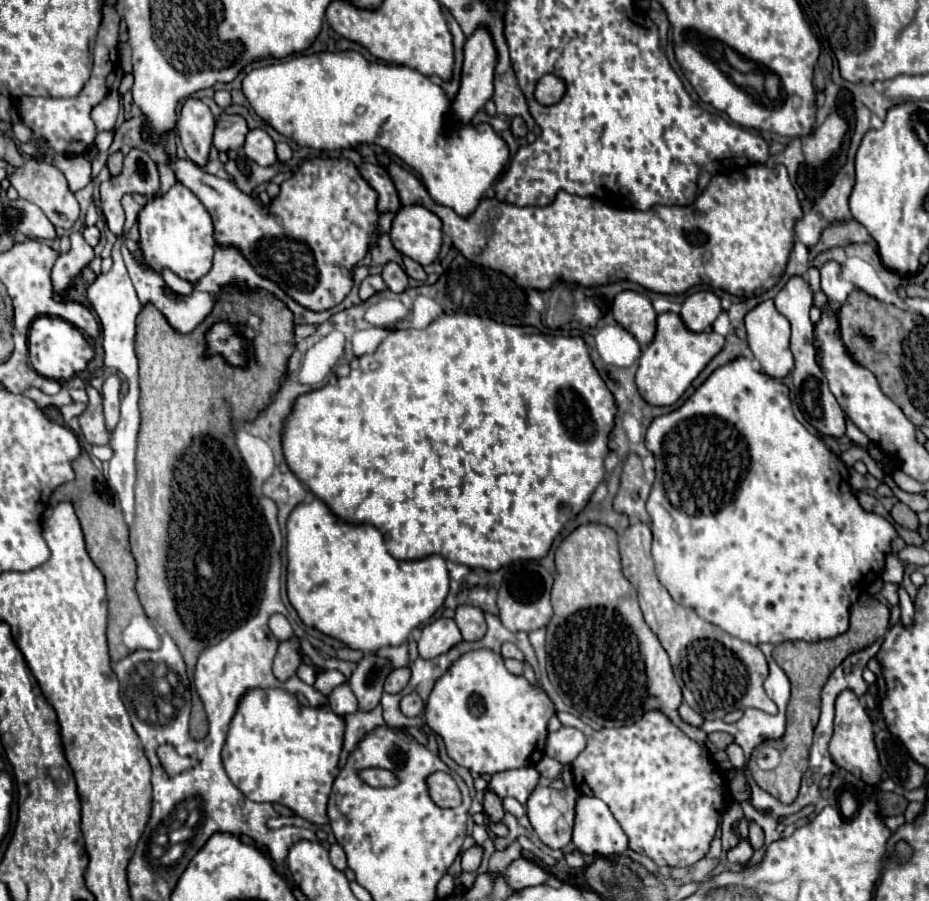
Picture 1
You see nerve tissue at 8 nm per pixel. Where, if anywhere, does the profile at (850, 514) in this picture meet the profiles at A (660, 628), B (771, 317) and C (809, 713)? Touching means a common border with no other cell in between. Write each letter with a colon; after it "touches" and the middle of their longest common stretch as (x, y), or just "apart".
A: touches (689, 606)
B: touches (769, 374)
C: touches (826, 638)

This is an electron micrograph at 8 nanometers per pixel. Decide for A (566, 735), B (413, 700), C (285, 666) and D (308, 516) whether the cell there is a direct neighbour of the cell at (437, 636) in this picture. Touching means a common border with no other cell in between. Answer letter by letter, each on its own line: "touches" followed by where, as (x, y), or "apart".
A: apart
B: apart
C: apart
D: touches (425, 623)

